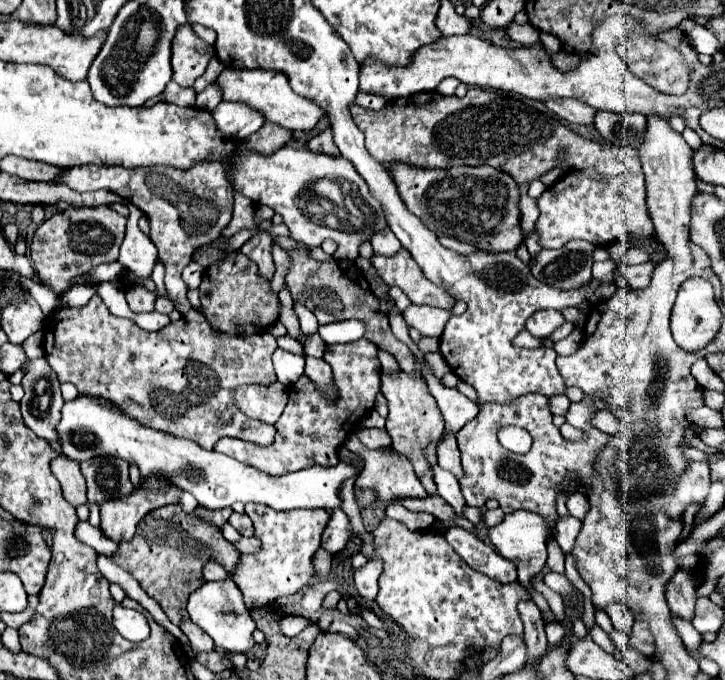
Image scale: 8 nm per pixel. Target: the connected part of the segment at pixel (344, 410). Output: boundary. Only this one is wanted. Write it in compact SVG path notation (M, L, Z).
M361 338L357 342L349 344L331 344L325 350L325 362L331 364L335 384L339 388L339 400L329 402L325 400L311 380L305 376L293 384L291 394L283 416L275 424L275 442L271 446L257 446L251 442L235 440L235 438L223 438L215 444L215 450L221 454L227 454L239 462L251 464L253 468L283 476L289 472L297 472L303 468L314 465L333 467L338 463L329 463L331 458L337 460L337 450L345 442L345 438L351 435L361 420L365 418L375 404L375 396L379 392L379 358L377 358L377 346L369 340Z

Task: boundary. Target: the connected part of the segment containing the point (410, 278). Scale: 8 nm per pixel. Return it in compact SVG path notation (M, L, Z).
M401 248L395 256L371 256L369 262L389 286L399 286L413 304L427 304L445 310L455 306L455 298L441 286L435 286L431 280L427 280L419 264L405 248Z

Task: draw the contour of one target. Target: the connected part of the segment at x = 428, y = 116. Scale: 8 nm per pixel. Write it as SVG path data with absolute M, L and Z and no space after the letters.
M469 88L465 98L457 96L443 96L439 92L421 92L407 98L397 98L387 102L387 106L379 112L365 110L361 106L353 106L353 118L359 130L365 134L365 148L367 152L381 164L391 162L403 162L415 168L453 168L453 166L493 166L505 174L509 174L513 180L531 182L539 178L541 174L549 172L551 168L559 166L559 156L565 154L565 164L569 168L595 168L599 174L617 176L623 172L625 162L627 172L641 172L641 160L636 148L631 146L604 146L592 140L585 139L575 134L569 128L565 128L559 120L553 116L525 104L523 100L517 100L513 96L491 92L483 88Z

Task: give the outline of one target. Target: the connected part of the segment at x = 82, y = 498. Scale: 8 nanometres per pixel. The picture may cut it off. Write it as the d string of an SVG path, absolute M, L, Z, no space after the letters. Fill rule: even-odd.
M57 456L51 462L51 472L59 480L63 496L65 496L67 502L71 502L73 506L87 504L85 480L83 480L83 474L79 470L79 462L77 460L71 460L71 458L65 458L65 456Z

